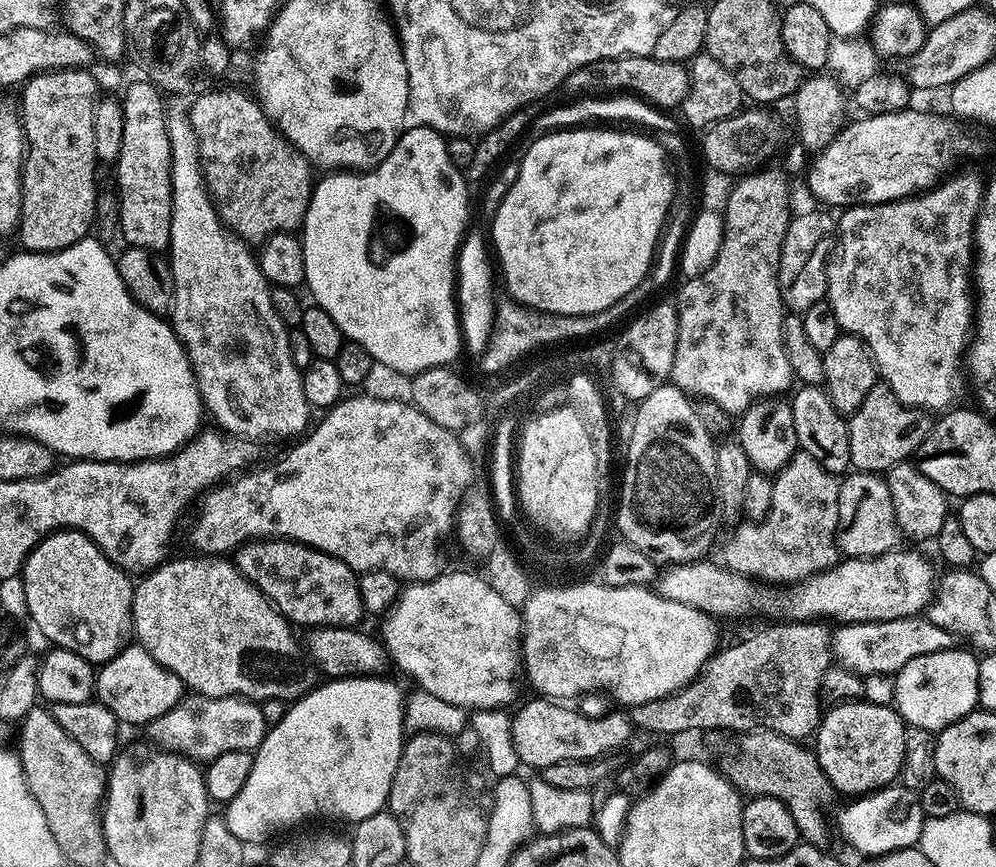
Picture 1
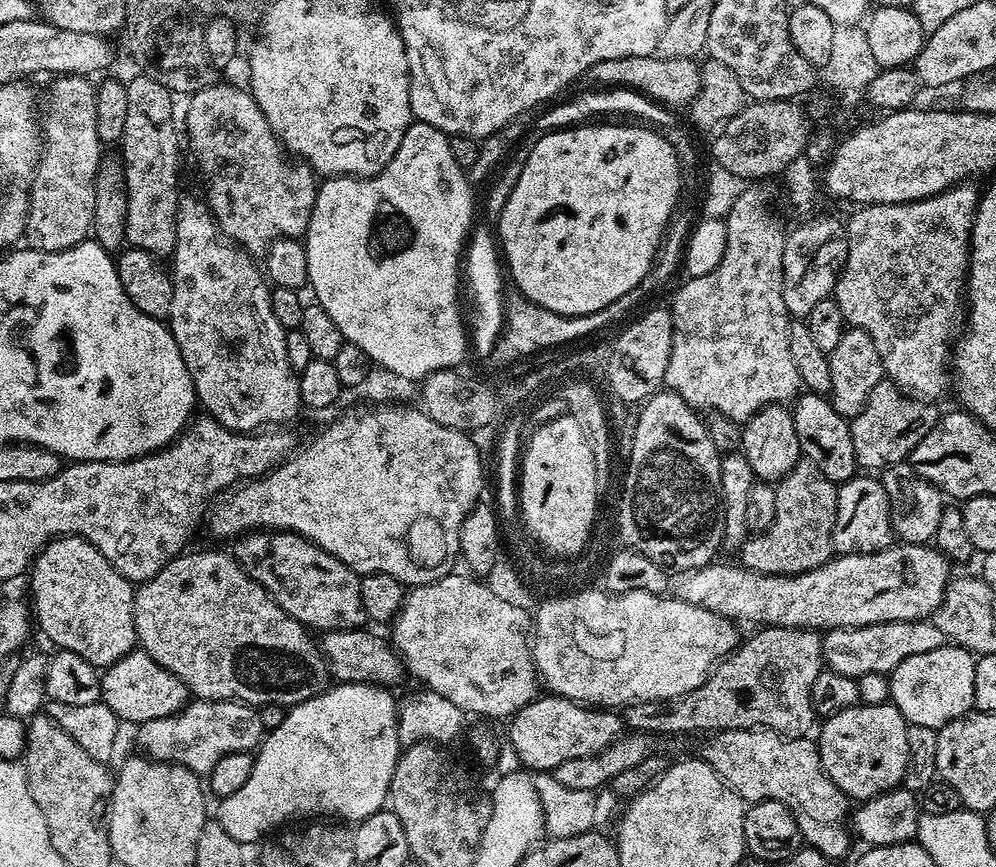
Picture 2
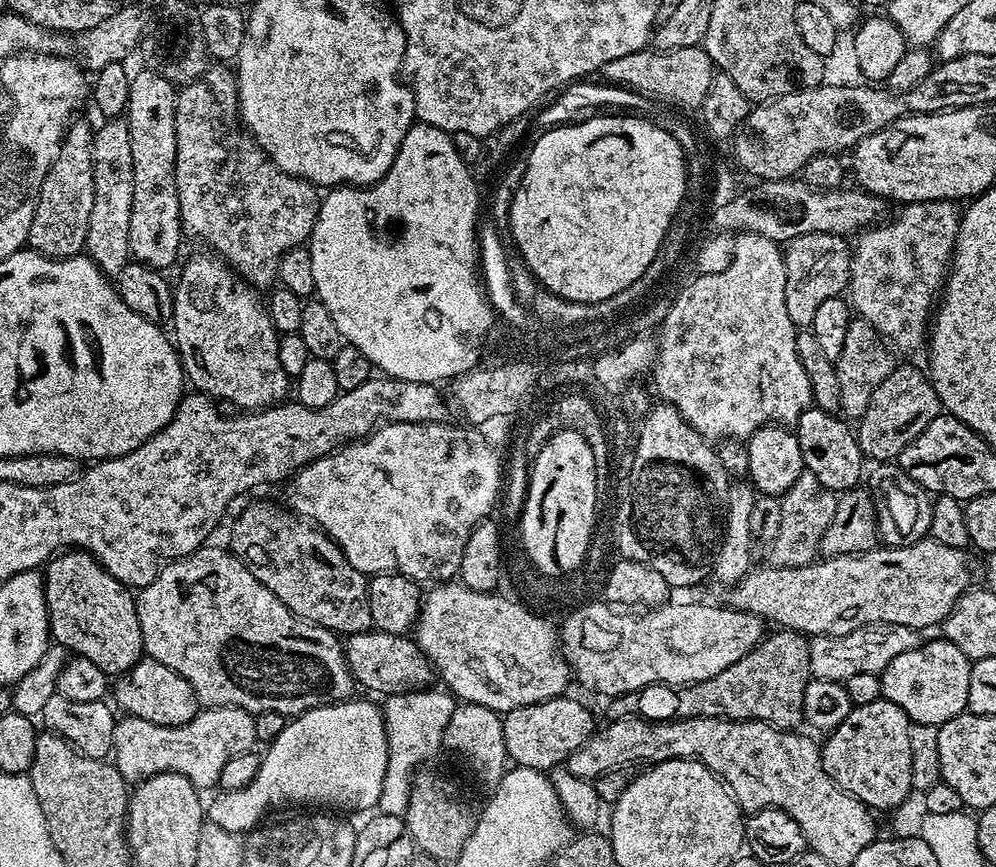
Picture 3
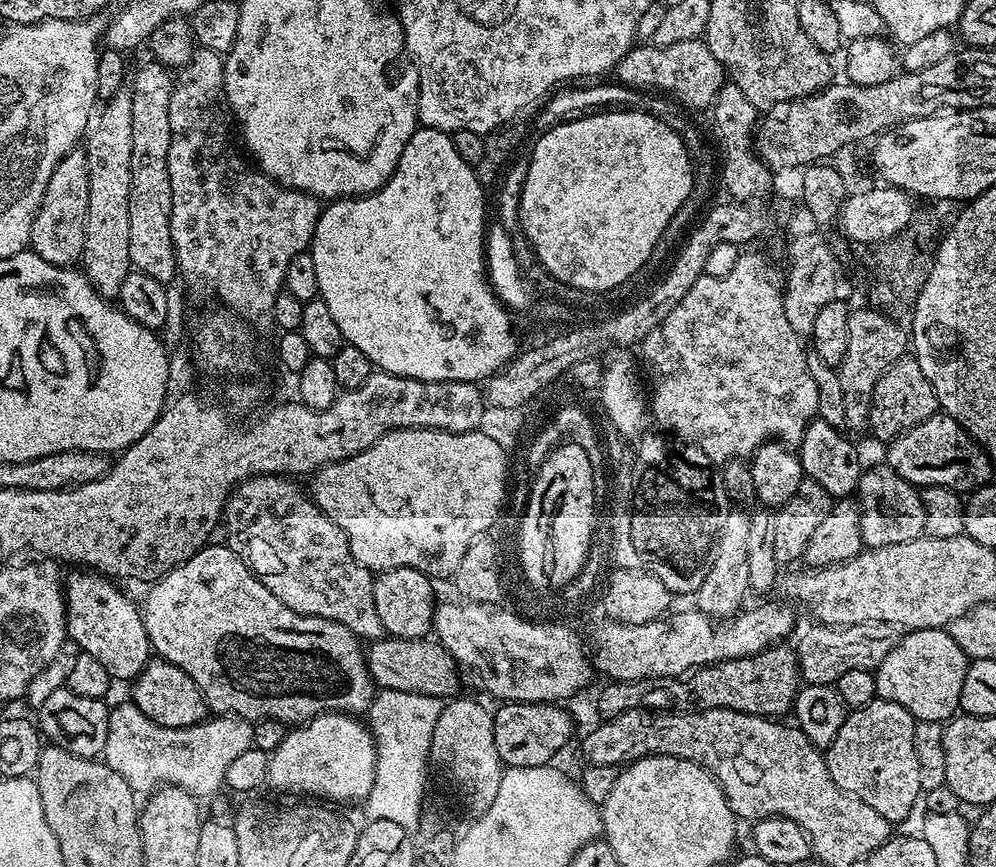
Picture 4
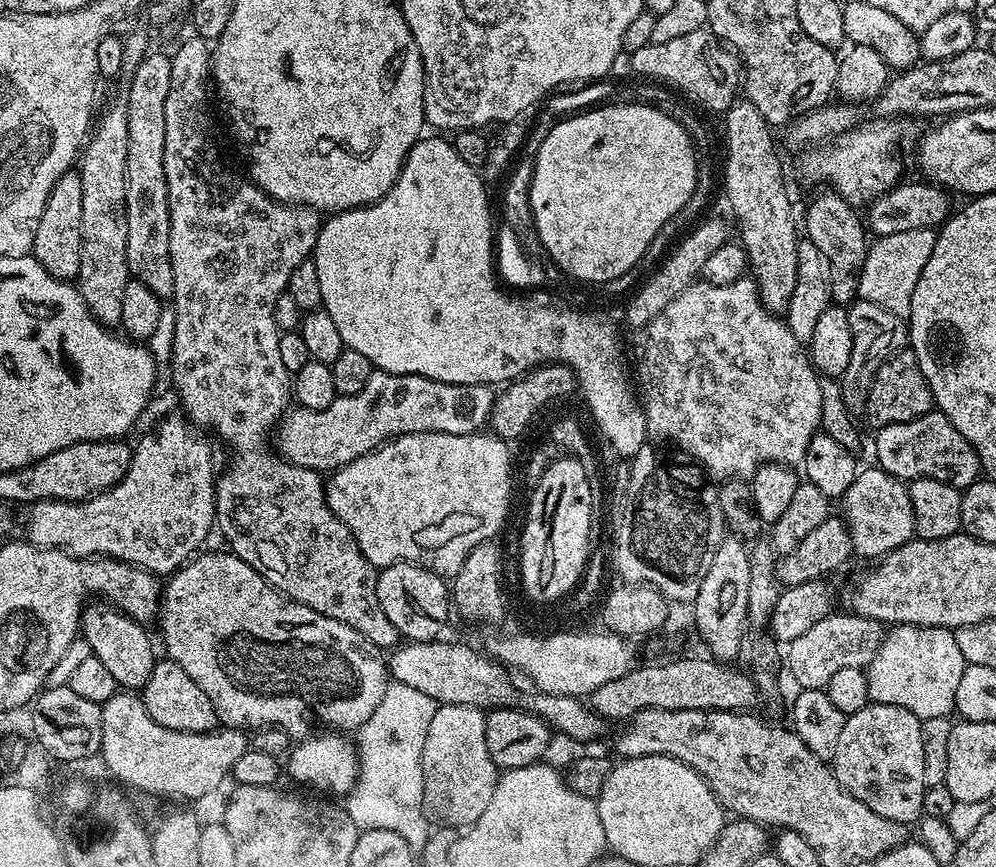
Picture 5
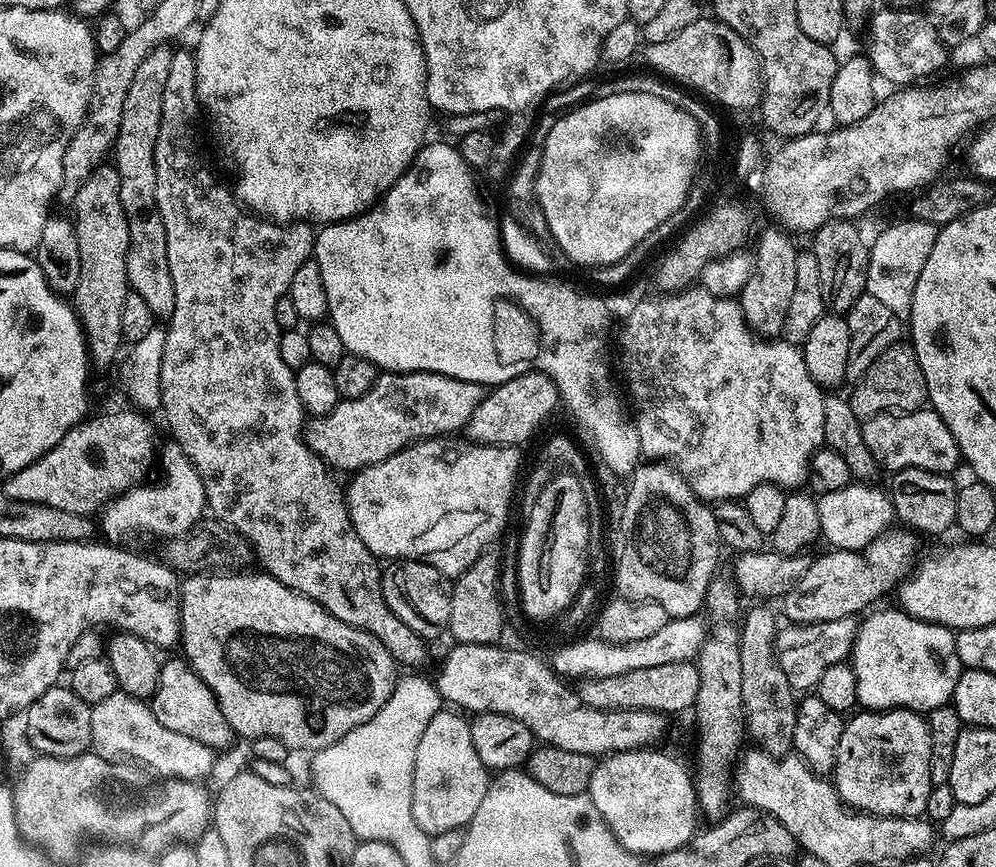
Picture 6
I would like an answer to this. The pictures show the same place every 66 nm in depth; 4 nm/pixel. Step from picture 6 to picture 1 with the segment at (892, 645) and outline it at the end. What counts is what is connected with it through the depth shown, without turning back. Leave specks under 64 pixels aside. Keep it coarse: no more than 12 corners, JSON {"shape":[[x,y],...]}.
{"shape":[[963,647],[895,673],[905,725],[938,734],[977,711],[980,660]]}

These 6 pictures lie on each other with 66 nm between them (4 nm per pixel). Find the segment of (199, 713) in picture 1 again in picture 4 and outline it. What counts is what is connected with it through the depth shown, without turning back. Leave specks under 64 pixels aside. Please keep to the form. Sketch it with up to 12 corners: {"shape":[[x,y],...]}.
{"shape":[[108,710],[102,759],[137,794],[224,788],[252,746],[243,716],[158,726]]}

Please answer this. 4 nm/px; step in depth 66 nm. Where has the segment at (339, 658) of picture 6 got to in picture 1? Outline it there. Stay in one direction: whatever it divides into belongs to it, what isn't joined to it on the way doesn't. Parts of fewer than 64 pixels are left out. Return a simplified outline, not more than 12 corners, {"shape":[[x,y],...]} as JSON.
{"shape":[[231,559],[135,585],[139,647],[201,696],[292,702],[293,625]]}

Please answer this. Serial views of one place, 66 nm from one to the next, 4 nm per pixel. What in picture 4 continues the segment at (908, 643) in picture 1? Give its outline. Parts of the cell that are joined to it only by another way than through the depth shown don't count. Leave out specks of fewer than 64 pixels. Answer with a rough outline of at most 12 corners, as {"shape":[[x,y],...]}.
{"shape":[[871,620],[815,626],[795,645],[801,677],[835,685],[875,670],[902,629]]}

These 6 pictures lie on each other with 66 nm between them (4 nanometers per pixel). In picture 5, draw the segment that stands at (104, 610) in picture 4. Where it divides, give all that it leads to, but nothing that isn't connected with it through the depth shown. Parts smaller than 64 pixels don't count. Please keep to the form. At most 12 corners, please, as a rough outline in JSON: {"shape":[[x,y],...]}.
{"shape":[[92,602],[80,632],[124,690],[143,690],[158,653],[143,623]]}

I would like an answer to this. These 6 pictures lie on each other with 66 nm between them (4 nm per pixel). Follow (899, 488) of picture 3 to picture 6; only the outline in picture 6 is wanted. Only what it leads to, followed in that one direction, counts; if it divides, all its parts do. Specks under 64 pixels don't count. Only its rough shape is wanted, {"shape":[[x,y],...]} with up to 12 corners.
{"shape":[[868,482],[818,496],[821,537],[860,552],[893,527],[892,497]]}

